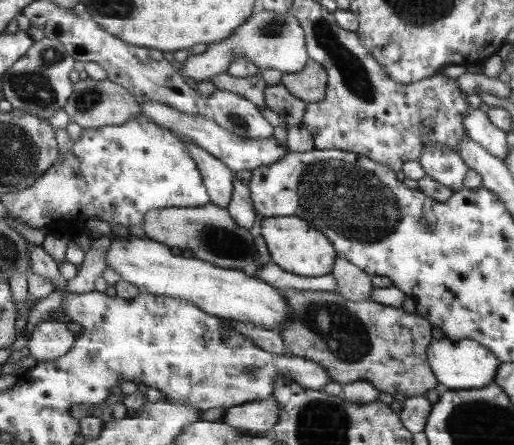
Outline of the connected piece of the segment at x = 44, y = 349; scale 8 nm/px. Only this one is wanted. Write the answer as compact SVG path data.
M46 318L34 326L27 346L36 363L43 365L44 362L66 356L74 347L76 337L76 333L67 329L66 322Z

